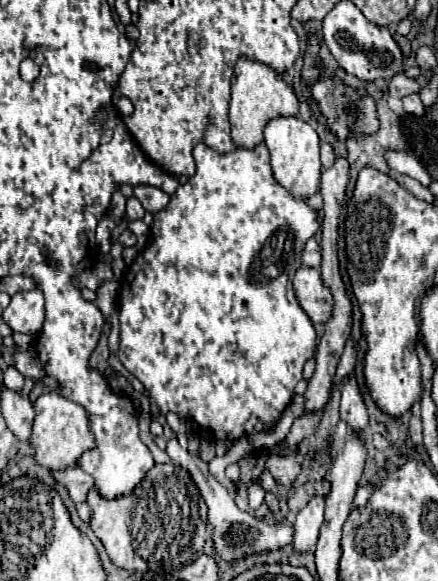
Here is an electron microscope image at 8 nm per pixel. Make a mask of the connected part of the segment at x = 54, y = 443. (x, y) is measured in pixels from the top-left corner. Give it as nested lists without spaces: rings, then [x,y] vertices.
[[[47,392],[41,394],[35,404],[35,420],[33,420],[33,430],[31,430],[31,448],[33,448],[33,458],[37,464],[49,470],[65,470],[67,466],[77,464],[79,456],[95,446],[93,434],[89,430],[89,416],[83,406],[63,398],[57,392]]]

